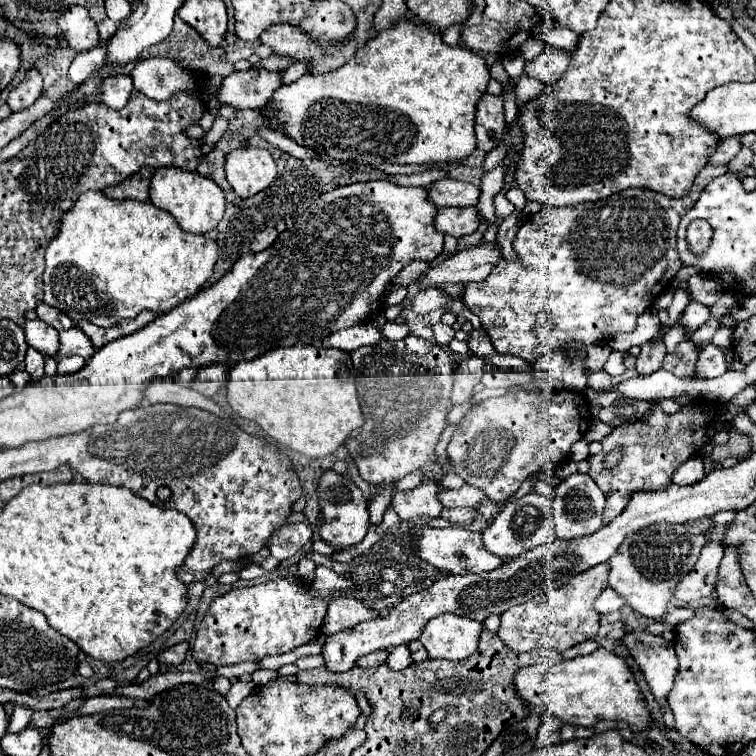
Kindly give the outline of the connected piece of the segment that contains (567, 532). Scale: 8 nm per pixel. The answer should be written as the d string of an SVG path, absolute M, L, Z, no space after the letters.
M570 475L556 487L556 497L552 499L552 515L556 525L556 535L560 539L576 539L598 531L602 523L602 509L604 509L604 493L596 487L590 475Z

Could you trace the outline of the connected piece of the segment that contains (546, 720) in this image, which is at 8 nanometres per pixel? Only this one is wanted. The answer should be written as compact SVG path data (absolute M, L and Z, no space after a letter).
M542 713L542 725L540 725L540 733L538 733L538 741L536 747L546 747L546 745L554 745L560 743L560 727L562 721L552 717L552 713Z

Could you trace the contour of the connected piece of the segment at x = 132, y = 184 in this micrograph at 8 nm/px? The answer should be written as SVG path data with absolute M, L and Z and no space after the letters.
M142 167L136 175L128 177L124 183L116 187L104 189L104 195L114 199L114 201L126 201L126 199L136 199L136 201L148 201L150 195L150 179L152 179L152 169Z

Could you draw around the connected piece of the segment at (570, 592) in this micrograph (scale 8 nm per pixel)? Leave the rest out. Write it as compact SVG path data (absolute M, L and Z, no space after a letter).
M600 563L584 573L574 575L560 589L538 593L532 601L508 609L500 617L498 637L512 651L530 651L538 647L548 647L556 651L566 651L582 641L596 637L600 627L600 615L594 609L594 599L608 587L608 563Z

